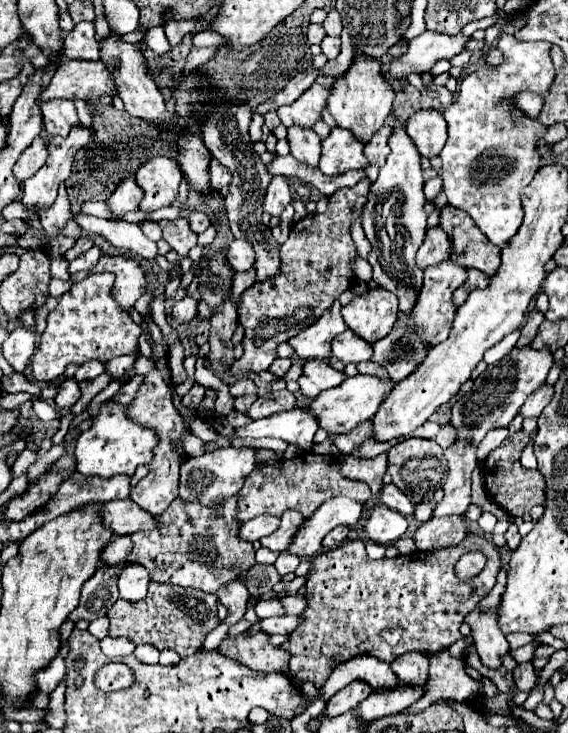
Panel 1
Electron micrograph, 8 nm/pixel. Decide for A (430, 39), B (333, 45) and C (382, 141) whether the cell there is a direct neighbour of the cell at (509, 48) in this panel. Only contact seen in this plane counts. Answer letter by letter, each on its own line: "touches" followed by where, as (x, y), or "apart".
A: apart
B: apart
C: apart

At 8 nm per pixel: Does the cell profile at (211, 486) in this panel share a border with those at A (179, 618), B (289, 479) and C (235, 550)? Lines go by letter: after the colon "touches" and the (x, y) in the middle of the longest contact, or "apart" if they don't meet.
A: apart
B: touches (247, 477)
C: touches (196, 501)

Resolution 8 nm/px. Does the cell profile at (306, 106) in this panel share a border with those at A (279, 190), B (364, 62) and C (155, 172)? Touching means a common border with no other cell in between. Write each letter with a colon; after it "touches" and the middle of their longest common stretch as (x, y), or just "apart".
A: apart
B: touches (328, 97)
C: apart

